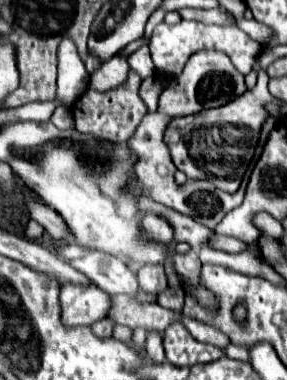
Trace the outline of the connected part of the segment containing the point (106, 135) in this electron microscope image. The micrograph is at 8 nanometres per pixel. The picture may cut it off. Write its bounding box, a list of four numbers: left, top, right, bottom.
[81,72,147,142]

